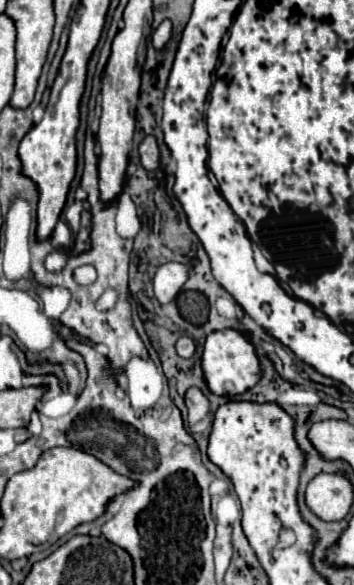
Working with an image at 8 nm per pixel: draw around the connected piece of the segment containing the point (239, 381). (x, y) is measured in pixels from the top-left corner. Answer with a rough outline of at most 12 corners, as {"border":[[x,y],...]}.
{"border":[[234,329],[206,337],[200,365],[214,395],[260,379],[252,343]]}

